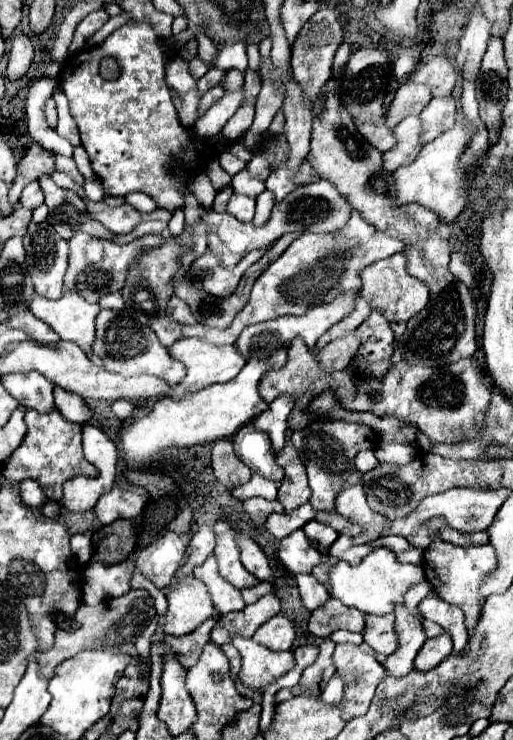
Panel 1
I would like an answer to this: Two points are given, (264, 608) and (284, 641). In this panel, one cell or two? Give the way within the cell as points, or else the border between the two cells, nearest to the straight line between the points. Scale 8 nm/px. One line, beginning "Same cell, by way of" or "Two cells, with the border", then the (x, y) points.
Two cells, with the border (252, 638), (256, 630), (264, 622), (281, 613)

